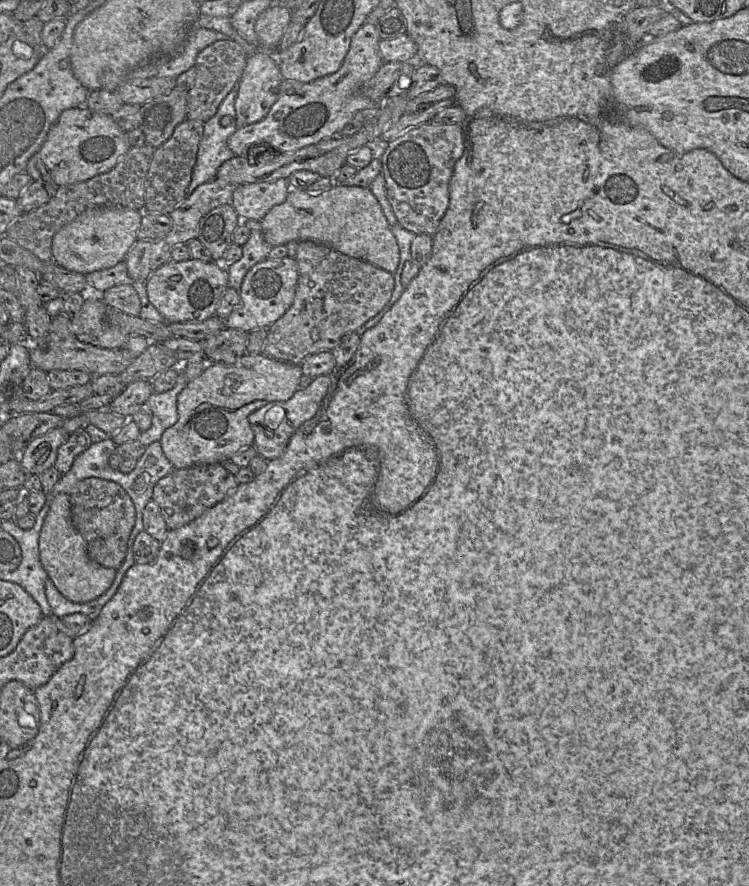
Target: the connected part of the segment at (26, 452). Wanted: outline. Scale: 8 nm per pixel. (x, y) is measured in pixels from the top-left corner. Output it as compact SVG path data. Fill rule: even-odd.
M57 427L46 434L39 436L35 439L33 439L23 450L23 452L19 455L18 458L13 458L13 459L19 459L21 466L24 468L27 474L39 474L41 475L44 471L47 469L54 467L54 464L56 462L57 458L57 452L59 447L67 440L68 436L70 434L67 433L67 431L62 428L62 427Z

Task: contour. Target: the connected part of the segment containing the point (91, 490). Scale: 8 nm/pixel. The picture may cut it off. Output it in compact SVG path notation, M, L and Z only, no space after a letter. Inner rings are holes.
M97 477L82 480L70 497L73 524L86 540L89 557L103 567L118 570L136 520L132 499L118 483Z

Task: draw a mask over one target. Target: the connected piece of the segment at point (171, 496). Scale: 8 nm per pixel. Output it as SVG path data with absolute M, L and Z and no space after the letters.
M221 463L198 464L188 468L174 469L154 486L152 500L157 503L168 528L180 528L227 498L236 489L235 476Z

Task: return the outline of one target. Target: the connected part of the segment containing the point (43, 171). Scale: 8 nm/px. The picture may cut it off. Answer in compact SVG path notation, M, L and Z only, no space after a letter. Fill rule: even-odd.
M86 107L70 108L61 113L25 171L34 181L52 182L59 187L83 182L112 169L130 147L126 131L110 115Z

